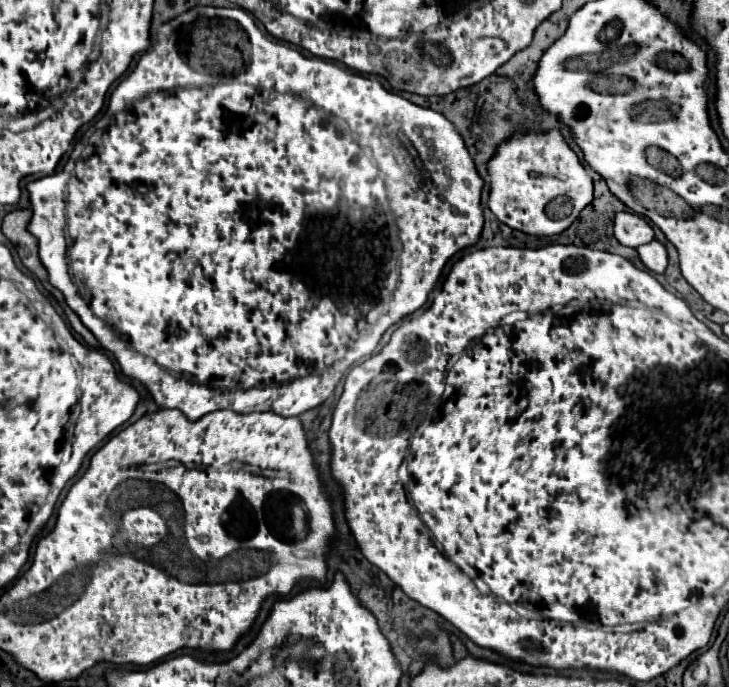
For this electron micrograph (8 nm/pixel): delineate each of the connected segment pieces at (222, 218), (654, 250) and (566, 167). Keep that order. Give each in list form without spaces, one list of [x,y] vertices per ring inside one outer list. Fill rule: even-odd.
[[[194,6],[192,10],[184,12],[184,16],[180,14],[174,20],[164,22],[158,28],[152,50],[144,52],[138,58],[134,70],[110,94],[106,114],[102,114],[102,118],[92,128],[88,128],[78,142],[82,144],[82,150],[80,150],[80,158],[74,162],[72,176],[70,176],[68,168],[64,168],[62,172],[42,176],[42,178],[26,184],[26,190],[30,194],[30,204],[32,204],[32,218],[28,224],[28,232],[38,240],[38,254],[40,254],[40,260],[42,260],[46,272],[48,272],[50,284],[64,294],[66,304],[80,316],[82,324],[96,336],[96,340],[102,344],[102,348],[106,348],[108,352],[114,354],[116,362],[120,364],[122,374],[144,384],[160,408],[176,408],[176,410],[184,412],[190,420],[200,420],[202,416],[216,412],[216,410],[232,410],[232,412],[240,412],[240,414],[274,412],[278,416],[300,416],[300,414],[320,406],[334,392],[334,388],[340,382],[340,378],[344,376],[344,372],[356,360],[370,356],[376,350],[384,332],[392,324],[396,324],[404,316],[408,316],[408,314],[416,312],[420,306],[424,306],[424,302],[428,300],[428,294],[434,290],[446,262],[456,252],[460,252],[468,246],[474,246],[480,240],[480,232],[484,226],[482,206],[480,206],[484,180],[478,176],[478,170],[472,164],[472,156],[464,144],[464,138],[460,136],[456,126],[452,126],[452,122],[448,122],[448,118],[444,118],[440,112],[416,106],[416,104],[408,102],[406,98],[384,90],[384,86],[378,80],[354,74],[339,62],[327,61],[322,58],[304,58],[298,50],[272,40],[270,35],[262,32],[256,26],[254,16],[239,7]],[[198,16],[211,18],[215,22],[228,22],[228,28],[238,26],[240,36],[246,38],[244,48],[248,48],[248,60],[246,60],[244,68],[240,68],[238,74],[234,70],[232,78],[216,76],[216,74],[209,75],[208,70],[200,70],[200,66],[192,66],[192,62],[186,64],[186,60],[188,61],[186,53],[179,51],[181,56],[178,54],[176,30],[180,30],[182,24],[192,24]],[[399,130],[402,130],[402,134],[418,150],[418,156],[434,182],[436,202],[428,202],[426,192],[412,190],[412,186],[406,182],[408,172],[400,166],[399,162],[399,151],[405,151],[398,136],[396,136],[396,132]],[[390,206],[394,212],[406,214],[406,218],[400,222],[402,224],[400,238],[398,238],[396,214],[390,210]],[[390,274],[392,274],[393,298],[391,304],[388,304],[390,302]],[[74,284],[76,284],[78,292],[90,302],[90,306],[98,314],[98,318],[92,314],[88,304],[80,298]],[[268,382],[276,382],[276,384],[288,382],[288,386],[266,386]]]
[[[652,240],[648,244],[642,244],[640,248],[636,248],[636,252],[648,270],[652,270],[656,274],[664,274],[666,264],[668,264],[668,256],[666,256],[666,248],[660,242]]]
[[[558,130],[546,132],[546,134],[516,134],[508,142],[500,144],[496,150],[496,156],[488,162],[490,172],[490,198],[488,206],[494,212],[494,216],[508,224],[514,230],[520,230],[524,234],[532,236],[552,236],[564,232],[576,216],[582,212],[586,204],[592,202],[592,178],[588,176],[586,168],[580,164],[578,156],[568,148],[568,144],[562,140]]]

